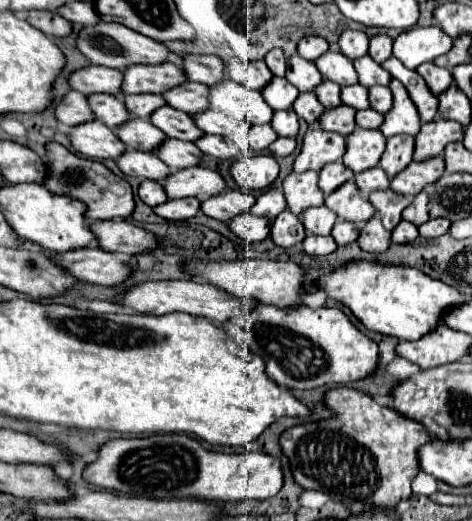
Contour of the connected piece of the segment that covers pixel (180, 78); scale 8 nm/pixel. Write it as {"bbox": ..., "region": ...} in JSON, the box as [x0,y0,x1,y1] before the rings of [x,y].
{"bbox":[121,63,185,93],"region":[[[159,63],[159,65],[131,65],[123,71],[121,93],[163,93],[167,87],[175,87],[185,81],[185,75],[175,63]]]}

